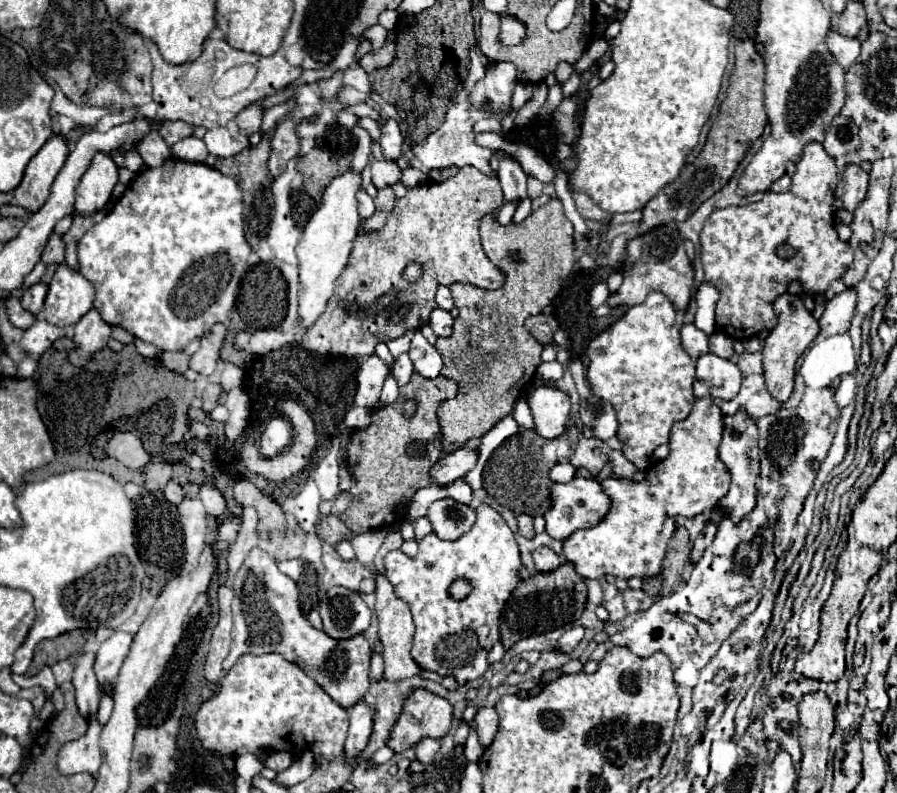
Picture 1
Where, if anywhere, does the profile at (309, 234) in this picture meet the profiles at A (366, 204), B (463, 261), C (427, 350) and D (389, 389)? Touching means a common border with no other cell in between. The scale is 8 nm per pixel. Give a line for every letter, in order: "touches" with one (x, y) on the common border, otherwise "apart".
A: touches (356, 203)
B: touches (335, 283)
C: apart
D: apart

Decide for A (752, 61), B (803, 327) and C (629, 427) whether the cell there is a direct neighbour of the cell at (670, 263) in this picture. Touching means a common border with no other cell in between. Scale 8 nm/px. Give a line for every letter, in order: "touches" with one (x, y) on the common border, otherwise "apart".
A: touches (657, 226)
B: apart
C: touches (663, 294)

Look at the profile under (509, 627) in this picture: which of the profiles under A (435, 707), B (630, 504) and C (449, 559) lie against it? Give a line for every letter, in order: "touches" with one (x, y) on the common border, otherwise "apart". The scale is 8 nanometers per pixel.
A: apart
B: touches (574, 568)
C: touches (502, 610)

